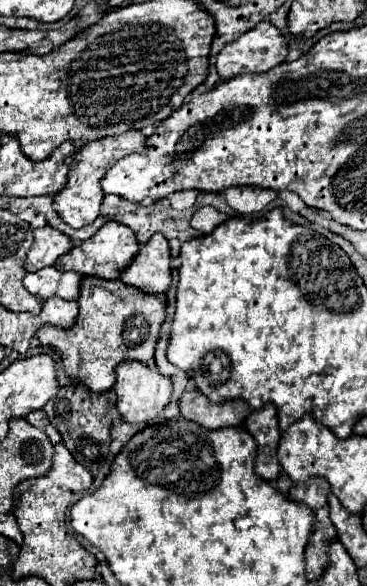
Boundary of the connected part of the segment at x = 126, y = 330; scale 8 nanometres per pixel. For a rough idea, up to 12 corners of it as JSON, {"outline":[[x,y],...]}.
{"outline":[[84,277],[72,329],[42,327],[68,377],[106,393],[154,363],[164,303]]}

